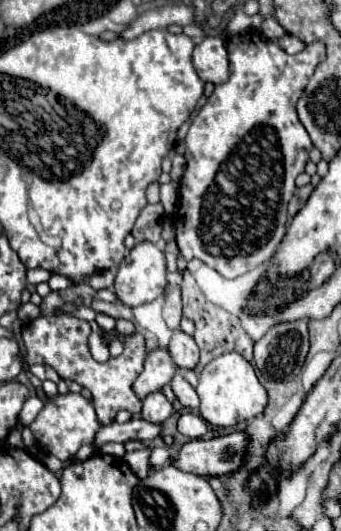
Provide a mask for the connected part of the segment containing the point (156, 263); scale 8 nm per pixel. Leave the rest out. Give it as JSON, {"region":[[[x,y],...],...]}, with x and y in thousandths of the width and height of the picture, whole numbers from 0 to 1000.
{"region":[[[443,456],[402,460],[349,497],[337,554],[367,576],[413,576],[466,561],[490,539],[484,478]]]}

